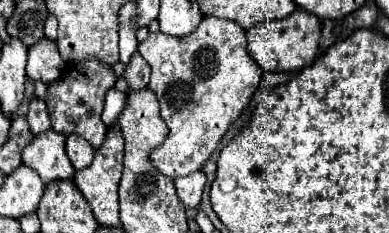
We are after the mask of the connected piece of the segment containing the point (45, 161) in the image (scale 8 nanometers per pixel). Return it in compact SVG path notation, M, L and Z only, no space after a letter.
M46 130L44 134L36 136L32 144L24 150L22 160L26 166L38 172L44 184L54 180L72 180L74 166L66 156L66 136L54 130Z

